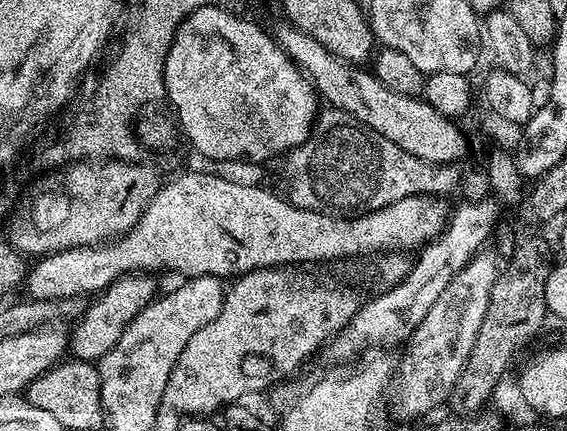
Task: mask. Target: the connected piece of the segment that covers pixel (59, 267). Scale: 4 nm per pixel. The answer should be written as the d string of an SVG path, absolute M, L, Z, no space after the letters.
M179 174L172 182L164 181L160 185L159 190L149 200L147 206L140 214L140 218L133 224L131 230L126 234L120 235L118 238L107 242L103 245L71 247L68 250L48 254L40 257L35 262L36 266L31 266L26 271L25 289L30 297L37 300L59 300L61 298L83 298L84 296L95 296L100 292L112 286L118 278L123 278L127 274L136 272L155 272L151 270L172 270L175 274L183 274L187 278L217 278L220 280L230 279L232 276L240 274L248 274L251 270L269 270L272 268L291 268L296 264L294 262L335 262L338 258L359 258L362 254L371 254L370 256L378 256L388 252L411 252L416 248L422 248L427 243L432 242L434 238L447 226L449 217L449 206L446 206L442 197L434 194L418 194L417 196L409 196L405 200L397 200L393 204L389 204L380 210L374 210L368 214L360 214L349 218L335 218L332 214L322 214L321 212L313 212L305 208L297 208L292 206L286 197L274 194L271 190L262 190L259 186L250 186L247 182L230 182L227 178L218 178L215 174Z

